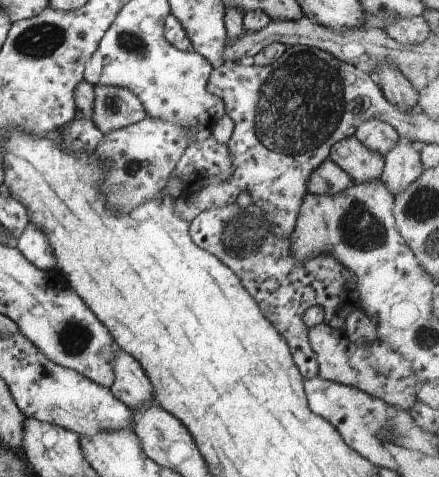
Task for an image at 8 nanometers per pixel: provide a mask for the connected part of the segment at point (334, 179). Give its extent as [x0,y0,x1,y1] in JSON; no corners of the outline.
[308,160,352,194]

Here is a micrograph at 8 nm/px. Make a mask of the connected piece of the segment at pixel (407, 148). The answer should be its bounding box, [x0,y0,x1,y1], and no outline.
[380,140,423,196]

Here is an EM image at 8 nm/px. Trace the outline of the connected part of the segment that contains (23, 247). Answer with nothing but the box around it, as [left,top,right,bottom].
[17,222,56,271]

